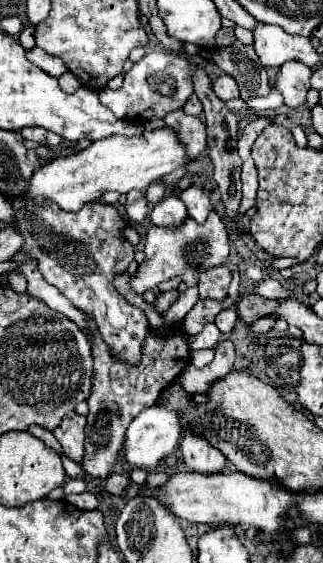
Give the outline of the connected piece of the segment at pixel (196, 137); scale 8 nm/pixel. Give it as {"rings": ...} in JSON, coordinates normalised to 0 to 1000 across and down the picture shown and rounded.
{"rings":[[[545,194],[545,197],[526,197],[508,208],[508,215],[520,226],[539,226],[551,233],[551,240],[576,254],[582,275],[594,282],[607,282],[632,268],[632,261],[638,261],[632,218],[613,208],[588,208],[563,194]]]}

